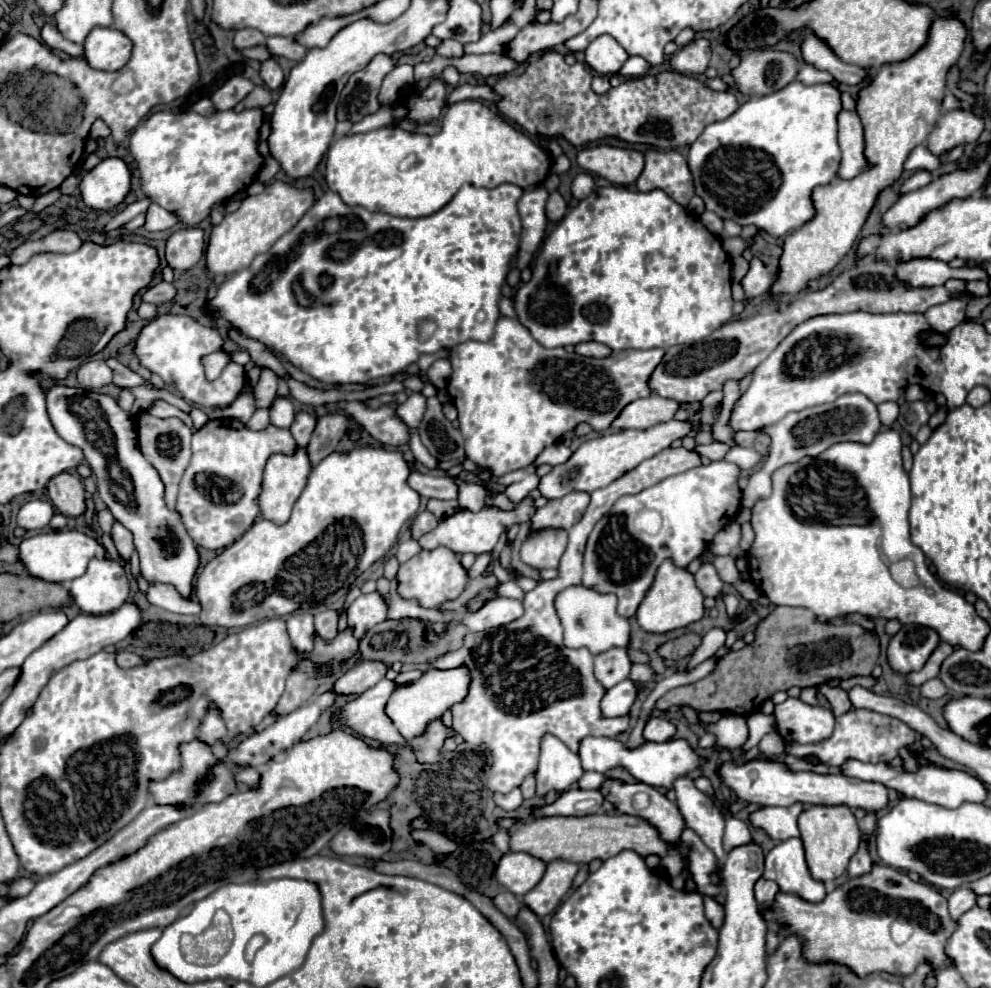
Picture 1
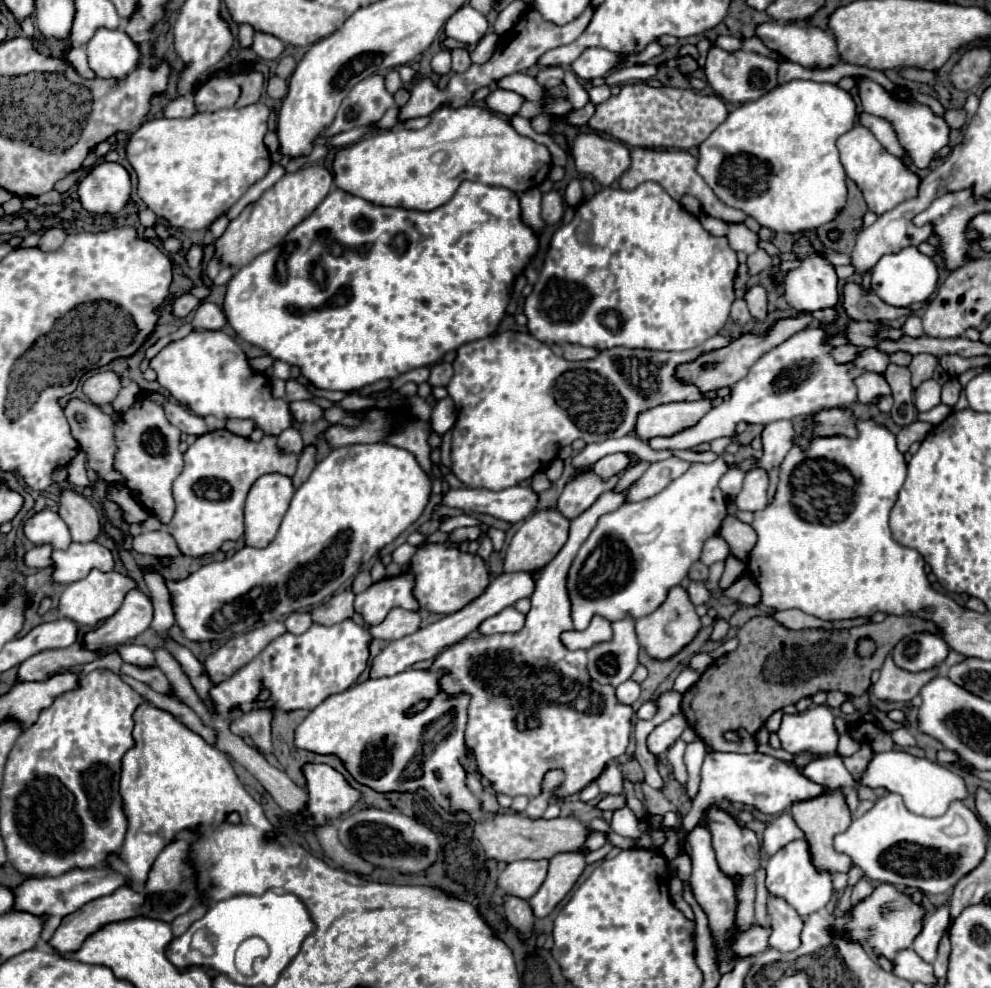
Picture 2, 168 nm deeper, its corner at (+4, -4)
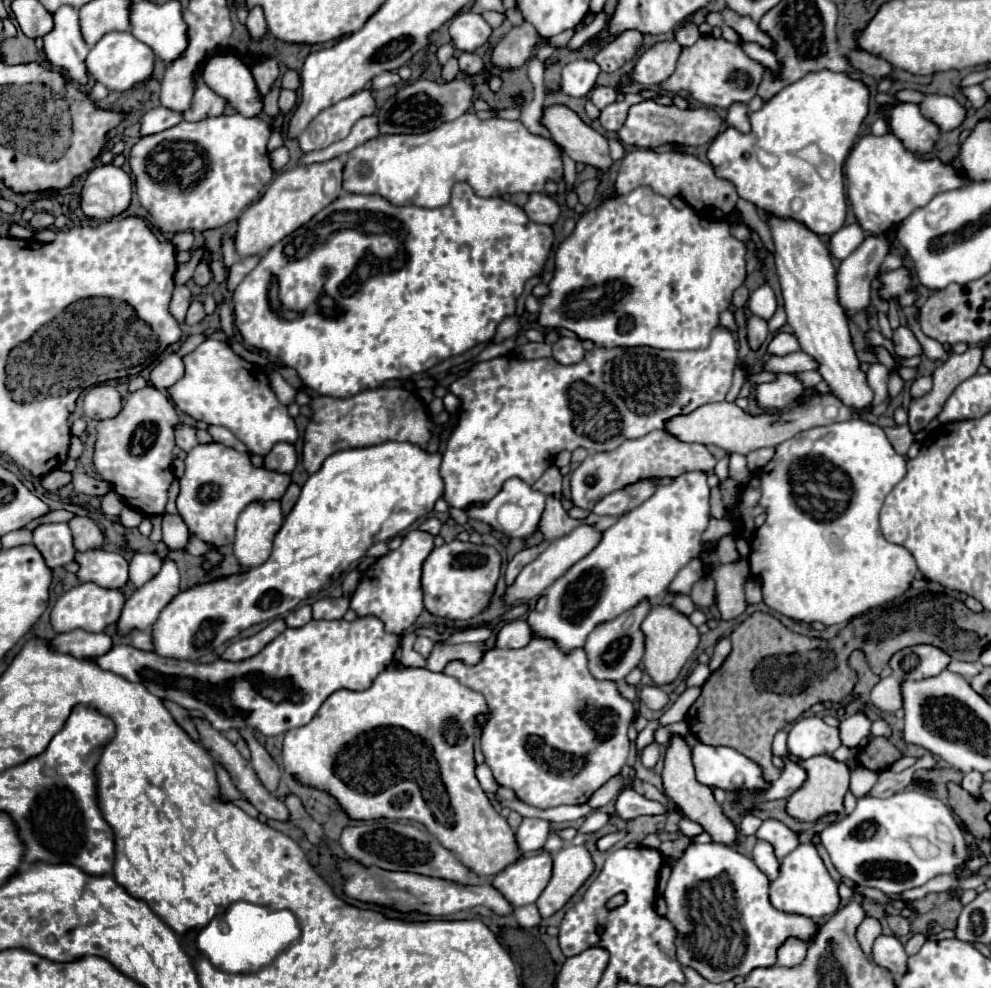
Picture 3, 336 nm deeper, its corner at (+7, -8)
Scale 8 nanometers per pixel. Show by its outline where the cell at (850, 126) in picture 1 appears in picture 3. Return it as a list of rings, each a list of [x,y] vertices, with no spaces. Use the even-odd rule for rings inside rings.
[[[891,133],[883,137],[861,137],[853,145],[845,161],[845,177],[847,195],[859,219],[859,225],[873,235],[897,227],[897,223],[901,223],[905,215],[911,215],[913,211],[917,211],[917,207],[925,207],[925,203],[929,203],[933,195],[949,189],[959,189],[967,183],[949,163],[945,165],[939,159],[925,161],[915,153],[905,151],[901,141]]]

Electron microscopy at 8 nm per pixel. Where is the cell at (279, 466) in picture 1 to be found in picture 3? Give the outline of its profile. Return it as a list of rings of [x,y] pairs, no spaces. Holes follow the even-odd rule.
[[[253,501],[237,519],[233,553],[241,567],[257,567],[271,555],[273,537],[283,523],[279,501]]]

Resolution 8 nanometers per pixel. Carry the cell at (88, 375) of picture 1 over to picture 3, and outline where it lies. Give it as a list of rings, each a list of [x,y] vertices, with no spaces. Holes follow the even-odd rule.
[[[93,385],[85,391],[83,397],[85,415],[91,419],[109,419],[121,411],[119,391],[113,385]]]

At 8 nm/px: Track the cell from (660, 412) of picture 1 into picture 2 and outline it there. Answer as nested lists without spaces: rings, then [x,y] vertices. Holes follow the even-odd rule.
[[[708,399],[692,403],[666,403],[654,407],[652,411],[644,411],[644,415],[640,415],[636,425],[636,435],[640,439],[672,437],[684,429],[694,427],[710,409],[712,401]]]

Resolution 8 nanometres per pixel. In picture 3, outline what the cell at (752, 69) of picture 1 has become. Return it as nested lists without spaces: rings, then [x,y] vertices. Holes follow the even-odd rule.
[[[699,37],[693,47],[683,47],[681,57],[677,61],[675,73],[661,83],[661,89],[679,93],[689,91],[693,99],[705,103],[707,107],[731,107],[733,103],[749,103],[757,95],[757,87],[765,75],[765,67],[743,53],[743,49],[735,43],[713,37]]]

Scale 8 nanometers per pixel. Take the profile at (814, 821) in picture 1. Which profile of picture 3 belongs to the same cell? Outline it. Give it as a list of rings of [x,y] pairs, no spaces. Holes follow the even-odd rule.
[[[817,755],[805,761],[799,761],[801,767],[807,769],[807,781],[797,789],[789,799],[787,799],[787,813],[795,817],[797,821],[807,821],[815,823],[821,817],[833,815],[833,813],[843,813],[843,797],[849,789],[849,769],[845,763],[839,763],[831,759],[829,755]]]

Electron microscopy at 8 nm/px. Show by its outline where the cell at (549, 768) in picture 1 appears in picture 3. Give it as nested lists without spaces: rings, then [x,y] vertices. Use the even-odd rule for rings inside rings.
[[[525,817],[517,829],[517,845],[523,855],[539,849],[547,841],[547,829],[549,821],[545,819],[529,819]]]

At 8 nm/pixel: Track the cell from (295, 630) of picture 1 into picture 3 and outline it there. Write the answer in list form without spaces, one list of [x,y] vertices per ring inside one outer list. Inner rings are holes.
[[[303,605],[303,607],[299,607],[299,609],[295,609],[295,611],[291,611],[291,613],[285,615],[287,627],[293,627],[293,629],[303,627],[309,621],[311,621],[311,607],[309,605]]]

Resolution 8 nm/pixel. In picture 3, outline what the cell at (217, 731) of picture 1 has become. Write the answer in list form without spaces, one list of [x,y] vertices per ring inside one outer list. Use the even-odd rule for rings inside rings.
[[[135,553],[129,563],[129,579],[135,587],[143,587],[157,571],[161,571],[161,559],[155,553]]]

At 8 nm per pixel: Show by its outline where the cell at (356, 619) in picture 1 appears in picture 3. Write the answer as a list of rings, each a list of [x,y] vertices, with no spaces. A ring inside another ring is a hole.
[[[409,531],[399,549],[383,555],[375,565],[371,565],[351,597],[351,609],[357,617],[377,617],[385,623],[385,631],[401,635],[423,611],[423,591],[421,591],[421,565],[433,549],[433,535],[423,531]]]

